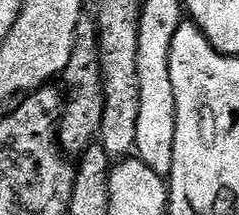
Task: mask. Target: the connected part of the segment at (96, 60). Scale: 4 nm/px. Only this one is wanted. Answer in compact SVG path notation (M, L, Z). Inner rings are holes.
M83 16L80 24L76 24L72 56L60 78L70 85L70 91L67 89L64 94L62 120L58 124L58 145L62 147L67 158L77 160L87 148L95 145L96 139L101 135L104 120L102 43L99 23L93 17Z

